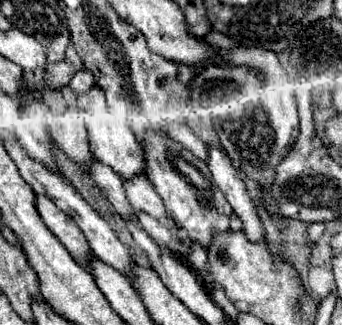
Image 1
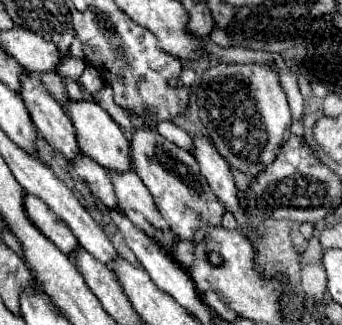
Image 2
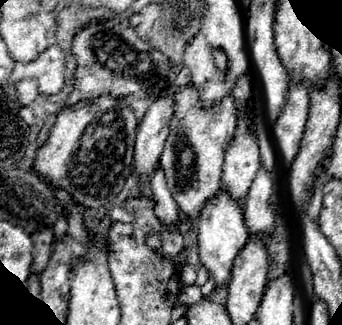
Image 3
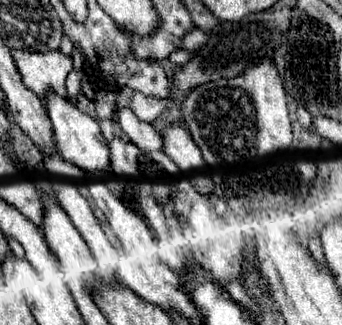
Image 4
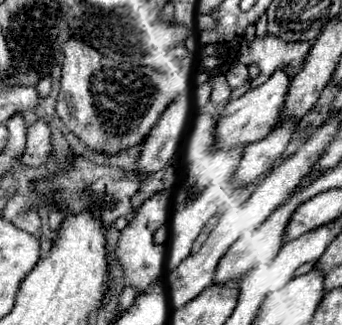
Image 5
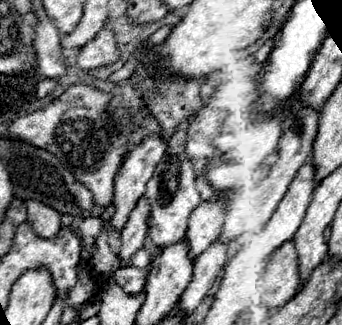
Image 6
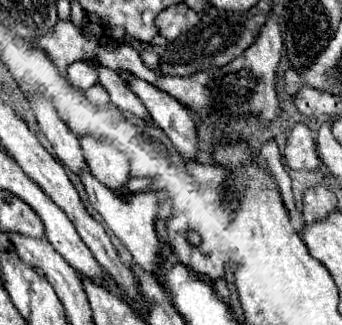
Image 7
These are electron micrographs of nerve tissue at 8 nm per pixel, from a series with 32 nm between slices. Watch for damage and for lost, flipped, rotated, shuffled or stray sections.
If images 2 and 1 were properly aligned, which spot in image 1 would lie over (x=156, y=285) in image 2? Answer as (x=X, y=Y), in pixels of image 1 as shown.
(x=163, y=285)

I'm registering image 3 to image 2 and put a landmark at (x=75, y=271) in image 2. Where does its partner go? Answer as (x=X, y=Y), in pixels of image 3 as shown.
(x=297, y=150)

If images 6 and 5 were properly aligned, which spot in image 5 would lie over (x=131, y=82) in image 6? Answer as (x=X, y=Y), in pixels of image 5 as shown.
(x=84, y=162)

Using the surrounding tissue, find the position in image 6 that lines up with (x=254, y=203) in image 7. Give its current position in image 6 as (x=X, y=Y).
(x=172, y=71)

